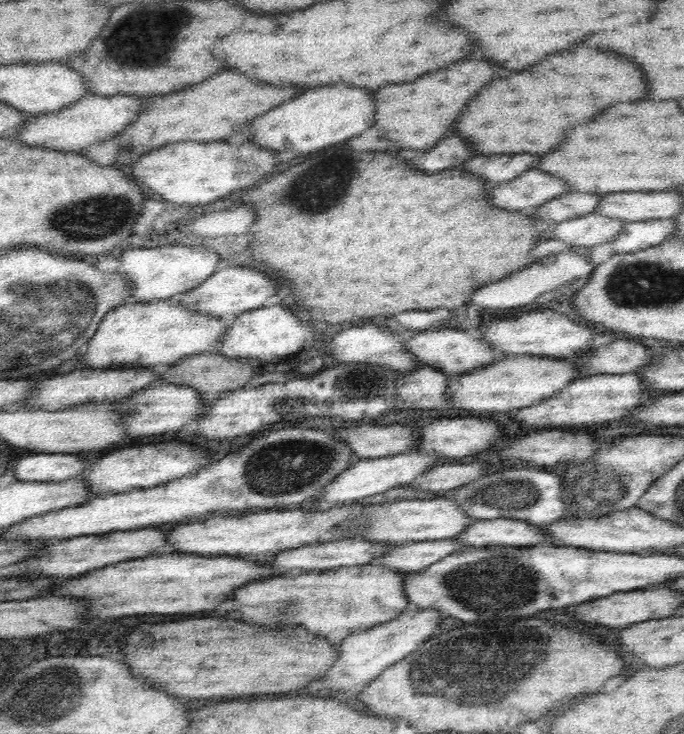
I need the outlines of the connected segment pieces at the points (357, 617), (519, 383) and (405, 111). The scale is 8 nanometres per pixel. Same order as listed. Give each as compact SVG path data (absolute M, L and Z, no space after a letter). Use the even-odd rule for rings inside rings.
M376 562L329 571L306 571L294 574L296 578L274 578L238 588L234 592L234 608L242 612L244 622L256 622L268 628L302 624L312 634L338 642L352 632L366 632L394 620L406 610L409 602L404 591L405 574Z
M510 355L484 368L456 375L448 382L446 393L450 397L451 408L463 409L474 415L479 412L498 414L539 404L578 378L581 378L578 376L578 367L572 361L554 357Z
M464 60L444 70L424 74L416 80L394 86L384 86L372 91L376 94L374 126L383 130L384 139L398 142L404 148L426 150L438 144L442 138L454 132L454 124L462 114L464 106L492 80L506 76L506 68L490 64L488 60Z

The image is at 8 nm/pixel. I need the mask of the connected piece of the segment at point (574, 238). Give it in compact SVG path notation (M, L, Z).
M592 213L549 226L544 231L544 236L562 240L573 248L591 248L596 244L612 242L624 230L625 223L620 219Z

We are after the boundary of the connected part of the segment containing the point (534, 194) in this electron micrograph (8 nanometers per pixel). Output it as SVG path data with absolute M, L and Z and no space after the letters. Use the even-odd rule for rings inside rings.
M530 170L522 174L520 178L510 180L506 186L502 184L493 186L498 186L498 188L488 192L490 198L486 200L494 202L492 204L494 207L507 211L530 211L542 206L548 200L568 194L568 186L562 180L542 170Z

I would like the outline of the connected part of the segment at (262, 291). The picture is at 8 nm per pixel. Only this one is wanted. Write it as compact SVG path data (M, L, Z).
M231 266L225 270L220 270L213 274L206 283L199 285L177 296L176 300L186 309L204 313L214 317L228 316L228 314L242 314L244 312L256 310L264 306L264 302L272 296L278 295L279 284L276 280L264 276L262 272L254 268L244 268L244 266Z

